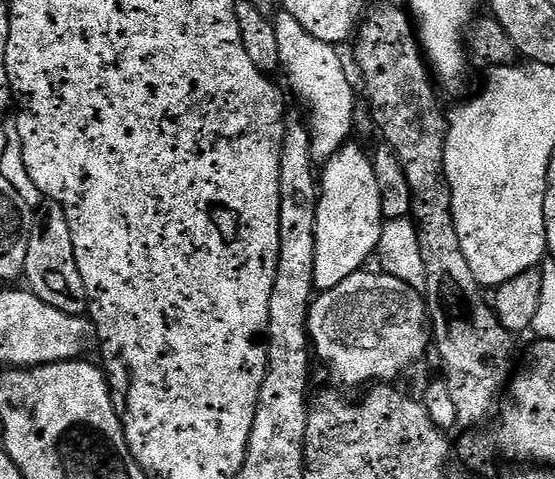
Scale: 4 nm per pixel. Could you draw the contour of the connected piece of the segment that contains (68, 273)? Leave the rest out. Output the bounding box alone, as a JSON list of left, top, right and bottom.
[23,205,88,315]

